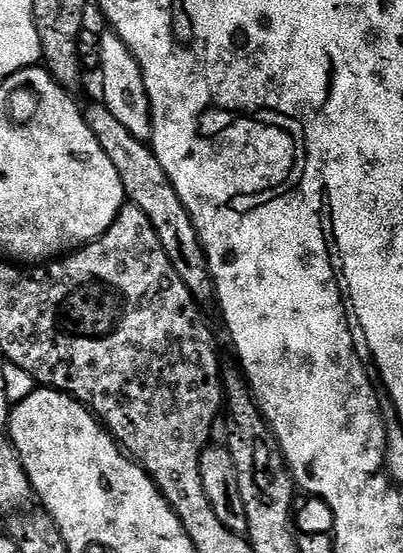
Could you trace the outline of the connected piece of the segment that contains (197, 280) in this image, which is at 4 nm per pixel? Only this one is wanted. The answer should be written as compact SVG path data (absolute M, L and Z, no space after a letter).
M104 103L85 105L84 115L88 130L92 130L92 134L96 134L96 142L100 142L100 150L108 154L112 166L116 166L116 174L120 174L127 201L148 214L148 222L152 222L152 230L156 230L156 238L160 238L160 246L164 246L164 254L168 254L168 262L172 262L184 286L188 286L188 290L199 301L211 299L214 296L214 279L202 250L202 243L190 215L170 184L164 166L160 166L153 147L145 140L138 140L132 130L127 130Z

